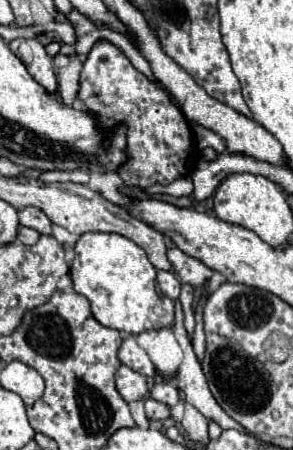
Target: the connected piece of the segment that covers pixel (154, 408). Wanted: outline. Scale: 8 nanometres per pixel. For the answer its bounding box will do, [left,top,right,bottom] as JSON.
[145,398,171,420]

